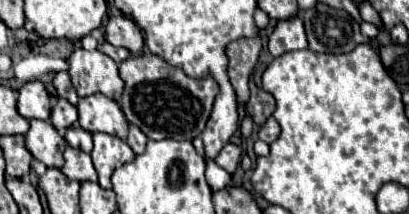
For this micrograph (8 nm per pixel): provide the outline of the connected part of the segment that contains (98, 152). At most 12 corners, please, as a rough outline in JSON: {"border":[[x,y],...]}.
{"border":[[94,133],[92,163],[102,189],[116,165],[136,155],[126,141]]}

